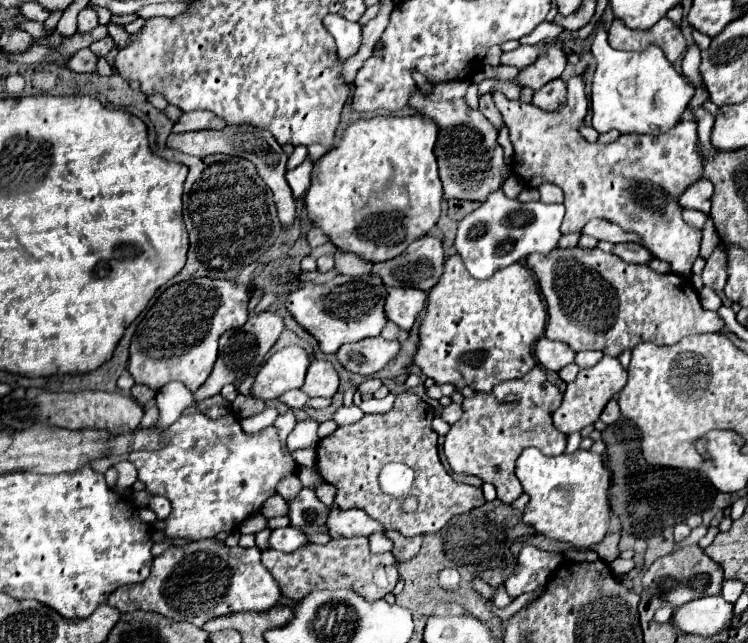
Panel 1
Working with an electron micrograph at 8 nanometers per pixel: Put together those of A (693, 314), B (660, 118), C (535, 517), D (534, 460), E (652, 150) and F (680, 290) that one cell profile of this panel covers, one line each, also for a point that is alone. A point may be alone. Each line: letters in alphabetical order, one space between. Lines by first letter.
A F
B
C D
E

